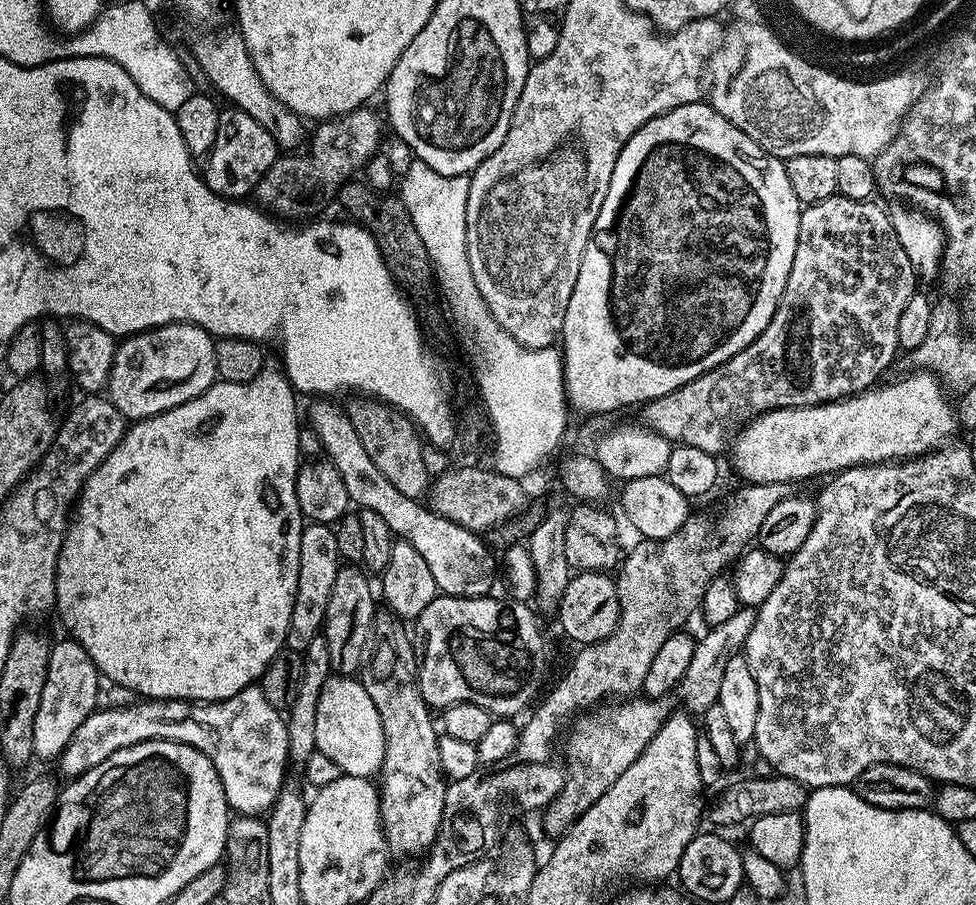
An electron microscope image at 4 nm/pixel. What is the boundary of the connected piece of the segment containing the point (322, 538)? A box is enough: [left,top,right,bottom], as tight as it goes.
[286,522,342,653]

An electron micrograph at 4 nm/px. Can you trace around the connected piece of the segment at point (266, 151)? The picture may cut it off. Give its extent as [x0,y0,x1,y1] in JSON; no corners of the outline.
[203,107,278,198]

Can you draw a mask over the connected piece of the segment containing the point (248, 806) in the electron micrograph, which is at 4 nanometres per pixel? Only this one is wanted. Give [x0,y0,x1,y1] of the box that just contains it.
[58,686,290,817]

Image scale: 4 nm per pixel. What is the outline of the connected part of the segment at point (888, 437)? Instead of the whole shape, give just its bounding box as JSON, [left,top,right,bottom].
[731,372,958,486]

